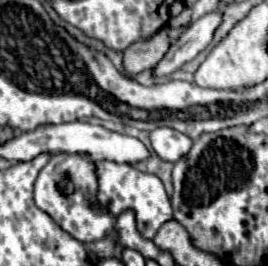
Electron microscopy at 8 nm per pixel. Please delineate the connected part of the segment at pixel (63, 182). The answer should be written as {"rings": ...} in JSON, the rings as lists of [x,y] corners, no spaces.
{"rings":[[[54,154],[54,158],[50,158],[38,174],[34,184],[34,202],[72,238],[80,242],[94,242],[106,238],[116,224],[116,218],[110,218],[106,210],[94,206],[94,190],[96,178],[94,162],[90,162],[90,158],[78,158],[78,154]]]}

